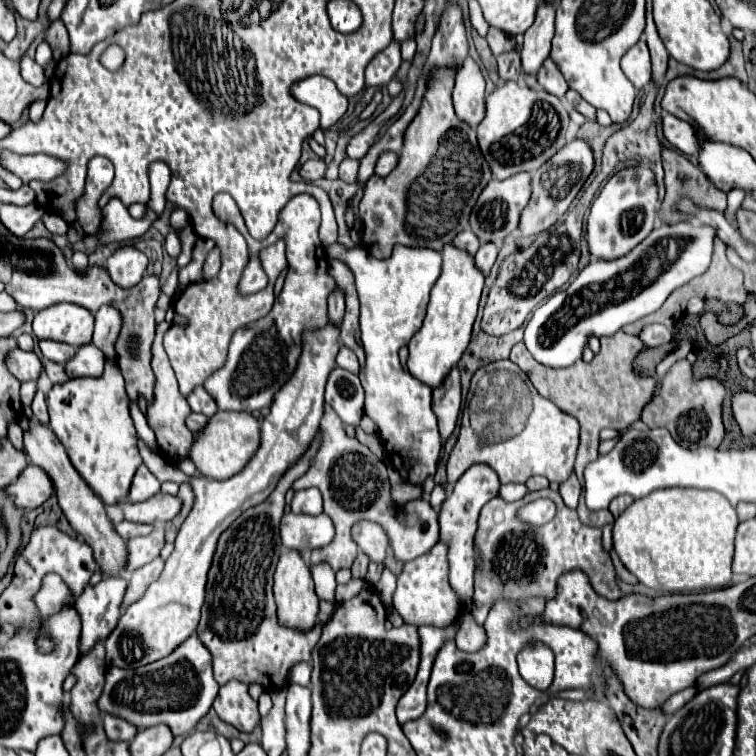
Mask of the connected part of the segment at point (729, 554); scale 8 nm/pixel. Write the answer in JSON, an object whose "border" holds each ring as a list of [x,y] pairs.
{"border":[[[671,487],[635,499],[615,519],[613,545],[625,567],[651,589],[661,593],[713,591],[731,585],[737,525],[737,511],[721,493]]]}

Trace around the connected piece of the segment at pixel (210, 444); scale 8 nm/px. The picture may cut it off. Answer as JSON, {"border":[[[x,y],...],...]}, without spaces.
{"border":[[[217,411],[209,419],[205,431],[195,437],[189,457],[193,459],[201,475],[211,479],[229,479],[245,469],[249,457],[253,457],[253,453],[257,451],[257,445],[261,445],[259,419],[245,411]]]}

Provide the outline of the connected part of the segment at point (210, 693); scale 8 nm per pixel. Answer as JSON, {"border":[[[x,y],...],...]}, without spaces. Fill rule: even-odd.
{"border":[[[191,635],[165,659],[139,669],[109,667],[105,677],[105,689],[99,699],[103,713],[123,717],[139,729],[165,723],[173,735],[189,733],[197,721],[207,715],[219,691],[219,685],[213,681],[211,655],[197,635]]]}

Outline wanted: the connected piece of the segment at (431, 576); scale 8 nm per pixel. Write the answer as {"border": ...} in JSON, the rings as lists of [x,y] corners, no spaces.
{"border":[[[447,543],[435,545],[427,555],[421,555],[413,561],[407,561],[401,575],[397,577],[397,591],[393,595],[393,607],[409,625],[435,625],[445,629],[453,625],[463,613],[461,597],[453,593],[449,585],[449,563],[447,563]]]}

